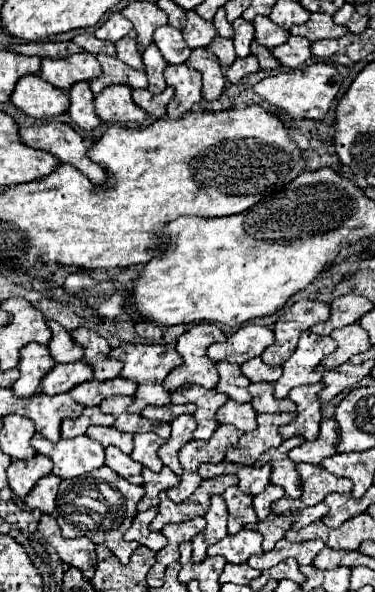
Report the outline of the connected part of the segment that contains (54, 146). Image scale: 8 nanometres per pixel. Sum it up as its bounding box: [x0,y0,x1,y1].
[21,122,107,186]

